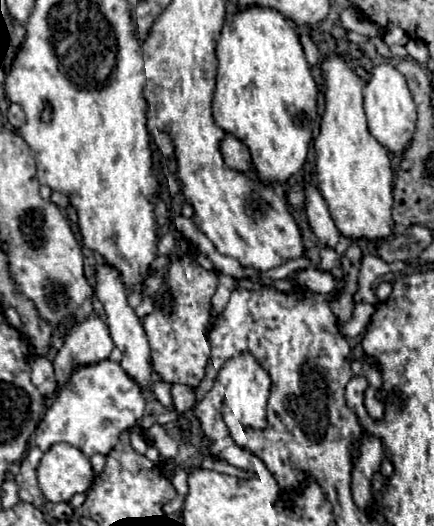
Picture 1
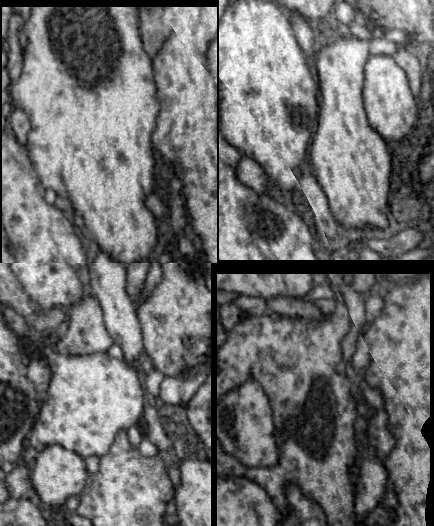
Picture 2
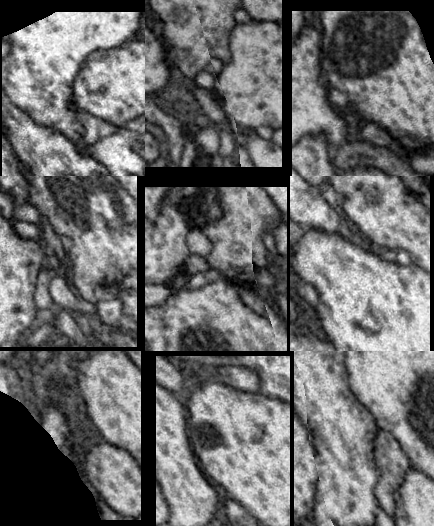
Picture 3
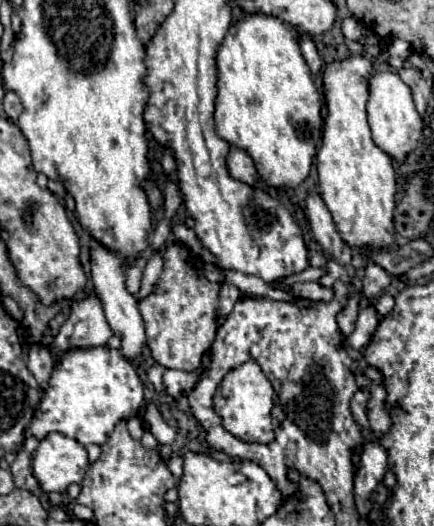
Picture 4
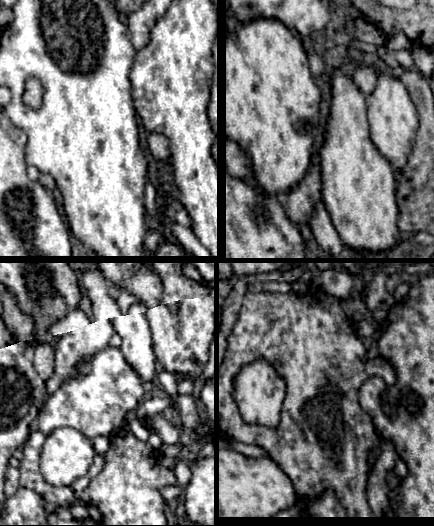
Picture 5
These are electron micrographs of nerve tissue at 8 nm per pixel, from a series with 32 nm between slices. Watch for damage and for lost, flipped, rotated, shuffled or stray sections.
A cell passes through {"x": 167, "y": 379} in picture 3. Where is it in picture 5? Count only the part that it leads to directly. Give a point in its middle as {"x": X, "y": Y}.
{"x": 327, "y": 235}

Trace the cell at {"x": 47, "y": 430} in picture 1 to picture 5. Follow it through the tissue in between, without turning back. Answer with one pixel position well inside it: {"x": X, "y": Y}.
{"x": 109, "y": 388}

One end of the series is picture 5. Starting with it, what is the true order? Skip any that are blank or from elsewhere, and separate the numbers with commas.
5, 1, 4, 2, 3

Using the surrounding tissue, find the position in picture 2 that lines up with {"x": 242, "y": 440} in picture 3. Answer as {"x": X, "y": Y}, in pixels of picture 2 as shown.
{"x": 268, "y": 98}

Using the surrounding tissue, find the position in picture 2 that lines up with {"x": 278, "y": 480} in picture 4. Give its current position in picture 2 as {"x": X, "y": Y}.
{"x": 279, "y": 501}

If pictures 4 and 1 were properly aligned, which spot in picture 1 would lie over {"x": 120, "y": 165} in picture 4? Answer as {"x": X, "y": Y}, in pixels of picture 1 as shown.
{"x": 124, "y": 177}

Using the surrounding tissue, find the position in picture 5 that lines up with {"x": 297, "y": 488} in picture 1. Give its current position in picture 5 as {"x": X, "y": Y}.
{"x": 312, "y": 489}

